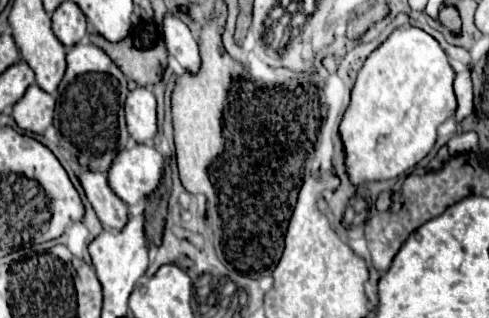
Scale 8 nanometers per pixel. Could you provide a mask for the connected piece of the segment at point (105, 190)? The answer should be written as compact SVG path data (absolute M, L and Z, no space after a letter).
M86 170L80 176L80 182L86 190L86 196L94 208L94 212L98 214L100 222L108 228L114 230L122 230L122 226L126 226L126 218L130 218L128 212L128 204L122 202L108 186L106 182L106 174L100 172L90 172Z

